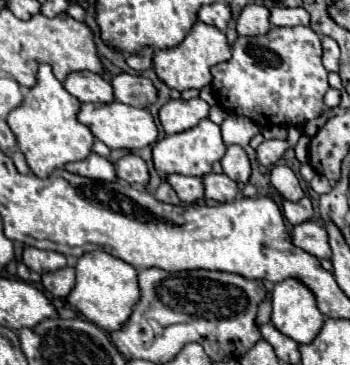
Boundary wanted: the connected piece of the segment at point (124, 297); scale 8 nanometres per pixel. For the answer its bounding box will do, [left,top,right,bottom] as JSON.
[68,251,140,331]

